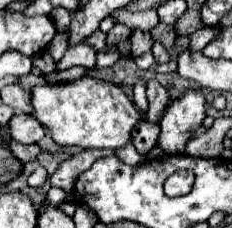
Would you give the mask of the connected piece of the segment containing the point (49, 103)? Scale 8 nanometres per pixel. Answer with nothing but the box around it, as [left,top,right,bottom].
[31,76,141,150]

